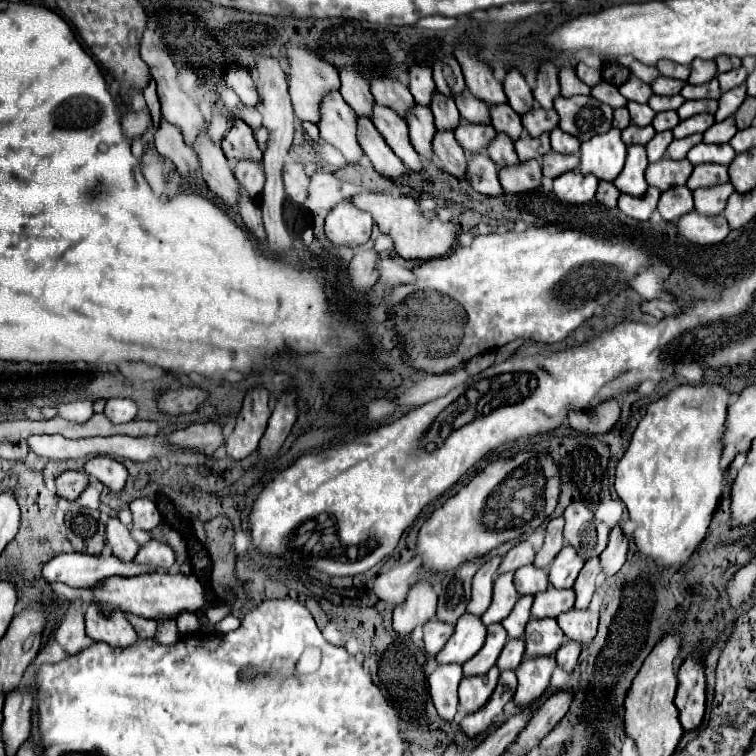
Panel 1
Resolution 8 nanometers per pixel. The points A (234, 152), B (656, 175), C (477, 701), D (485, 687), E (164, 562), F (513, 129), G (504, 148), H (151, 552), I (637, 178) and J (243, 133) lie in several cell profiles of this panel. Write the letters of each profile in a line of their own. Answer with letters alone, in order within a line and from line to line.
A J
B
C D
E H
F
G
I

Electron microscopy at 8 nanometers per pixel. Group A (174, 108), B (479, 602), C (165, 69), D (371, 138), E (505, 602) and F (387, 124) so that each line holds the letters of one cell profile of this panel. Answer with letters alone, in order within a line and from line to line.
A C
B
D
E
F

